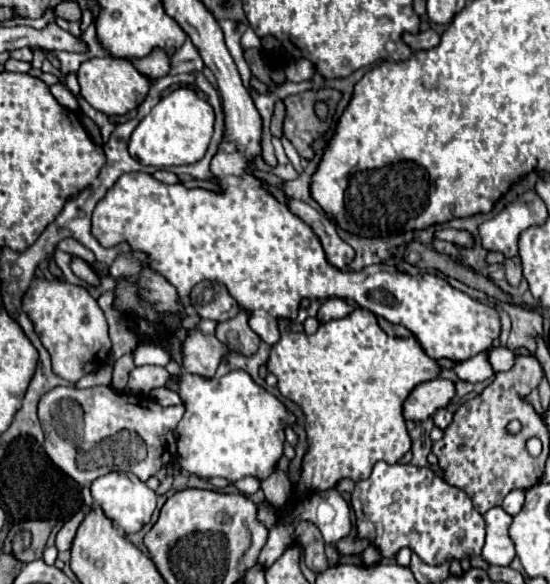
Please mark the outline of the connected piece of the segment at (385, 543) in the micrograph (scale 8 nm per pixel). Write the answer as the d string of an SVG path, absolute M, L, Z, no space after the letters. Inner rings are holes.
M377 462L371 476L363 482L357 482L351 492L351 506L357 518L357 534L367 538L373 546L379 548L383 558L395 558L397 550L407 546L419 554L419 558L427 564L441 564L449 558L465 558L481 552L481 544L485 540L485 520L473 508L469 496L459 488L447 484L441 476L437 476L431 468L417 468L413 464L387 464Z

